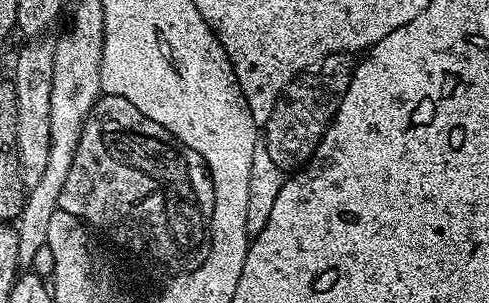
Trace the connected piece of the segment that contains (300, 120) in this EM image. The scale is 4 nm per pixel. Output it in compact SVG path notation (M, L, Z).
M333 53L331 57L322 58L317 66L318 78L307 76L305 79L295 79L286 86L264 126L264 142L269 158L278 168L297 171L310 160L348 91L355 64L355 58L351 54Z

